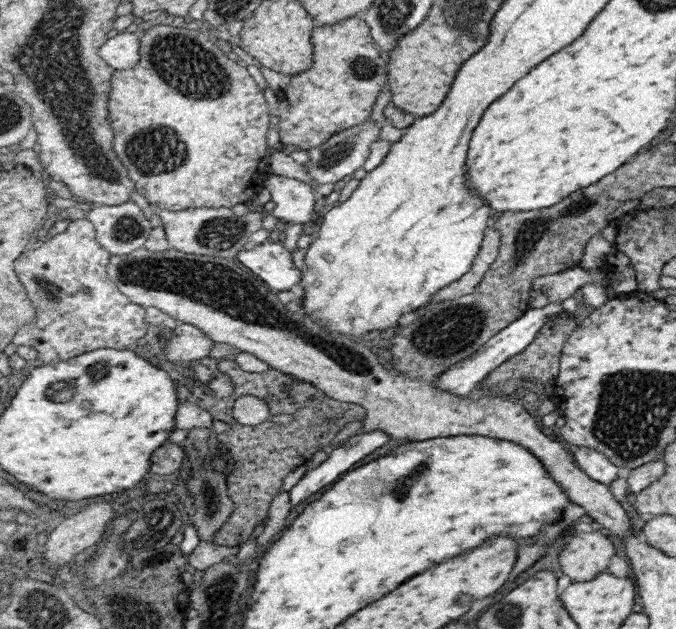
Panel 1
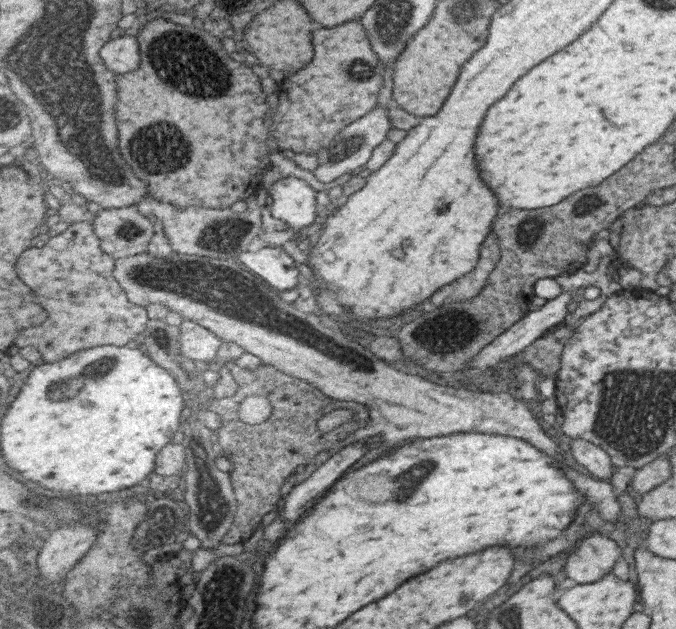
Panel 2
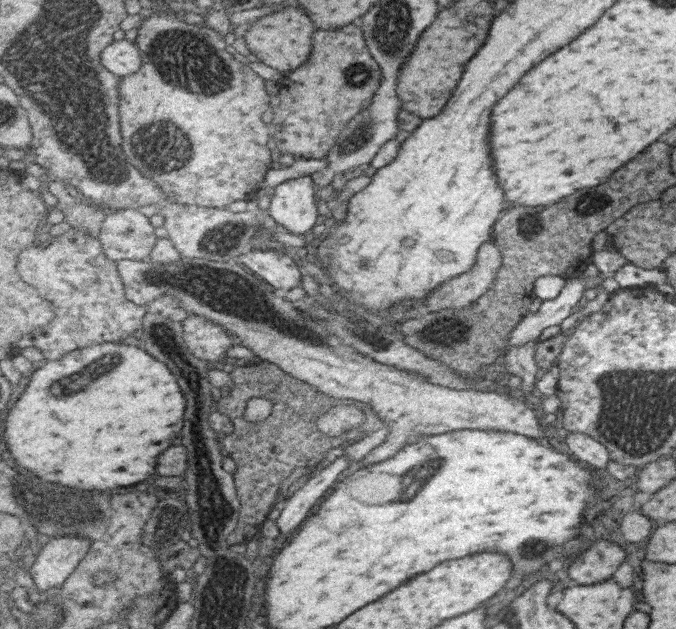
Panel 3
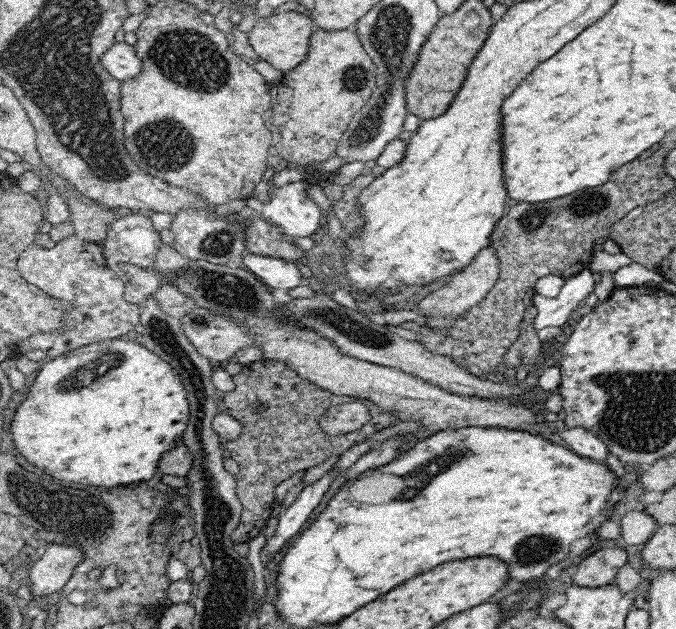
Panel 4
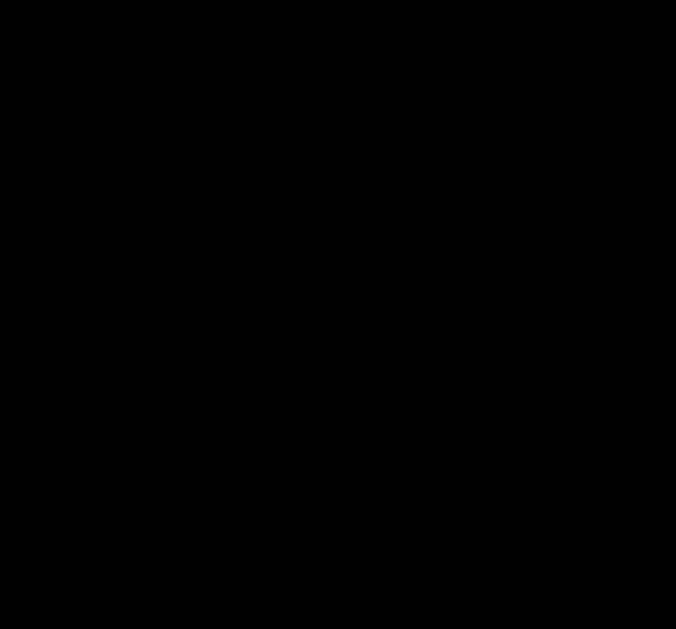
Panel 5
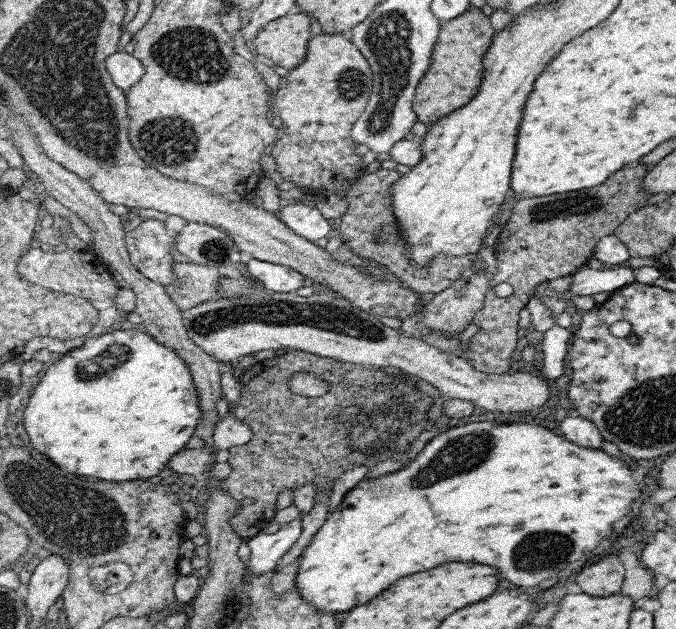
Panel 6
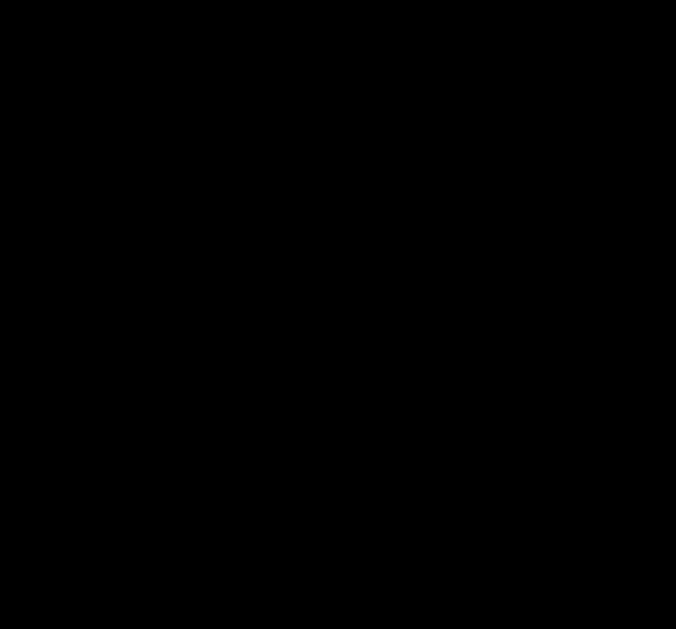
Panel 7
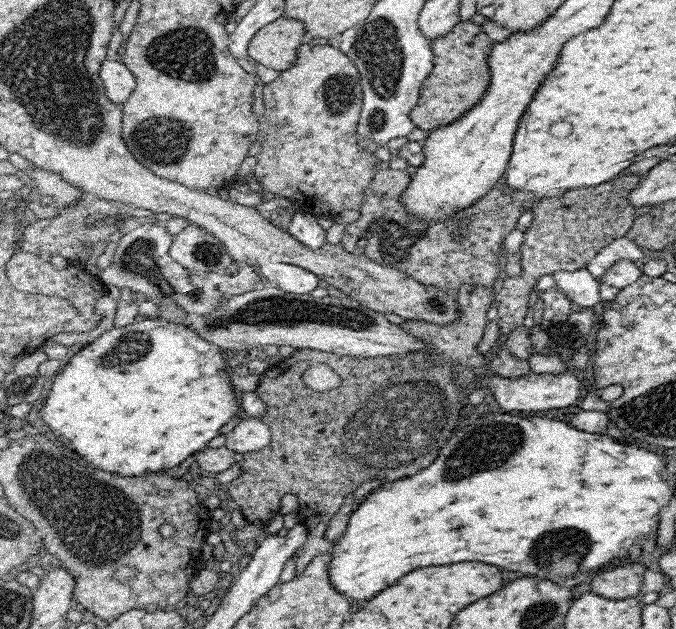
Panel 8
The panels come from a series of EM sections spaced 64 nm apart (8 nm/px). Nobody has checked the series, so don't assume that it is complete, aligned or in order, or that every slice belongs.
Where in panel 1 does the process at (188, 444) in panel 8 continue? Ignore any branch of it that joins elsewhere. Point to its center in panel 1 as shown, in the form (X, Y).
(81, 428)

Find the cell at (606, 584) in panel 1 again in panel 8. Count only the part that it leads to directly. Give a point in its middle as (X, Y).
(598, 627)

